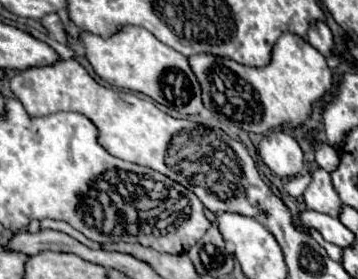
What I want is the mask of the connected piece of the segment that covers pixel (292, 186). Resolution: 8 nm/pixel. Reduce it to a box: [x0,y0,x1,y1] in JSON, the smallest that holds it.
[283,172,309,198]

